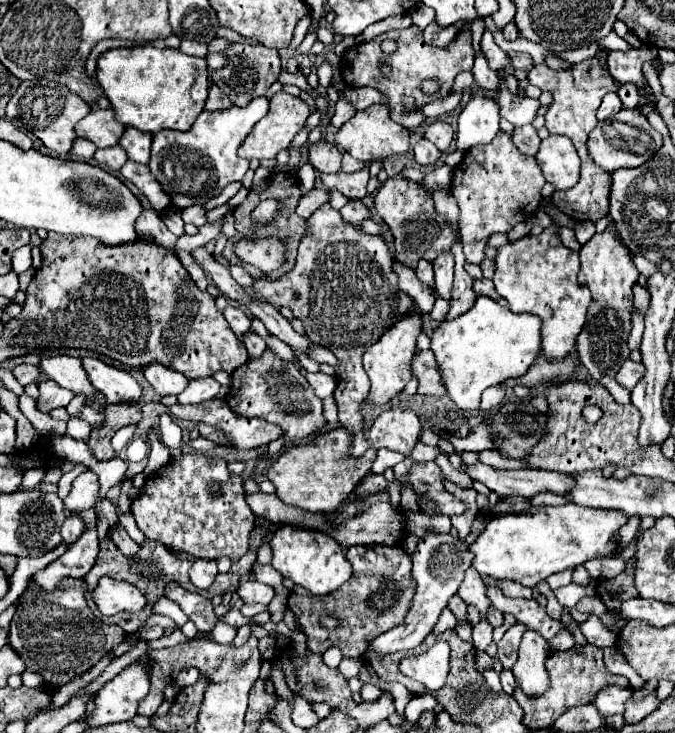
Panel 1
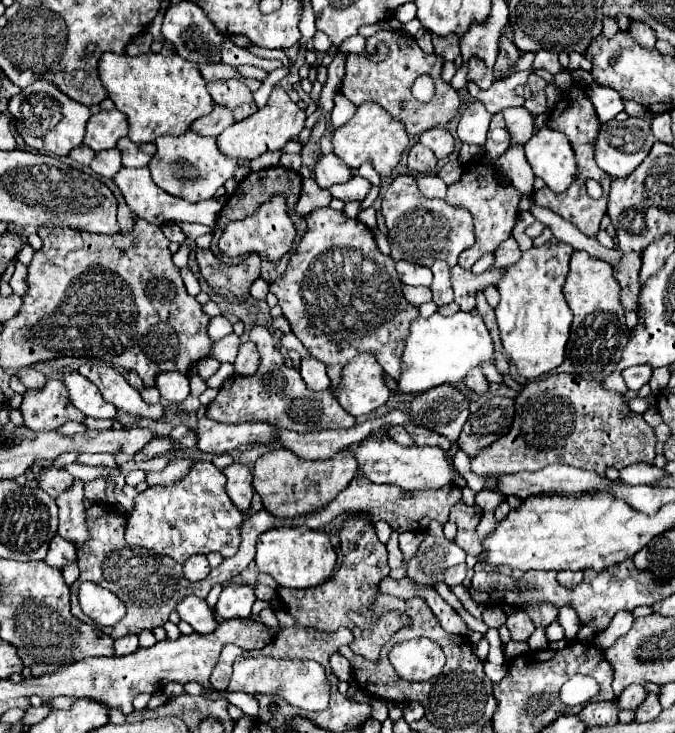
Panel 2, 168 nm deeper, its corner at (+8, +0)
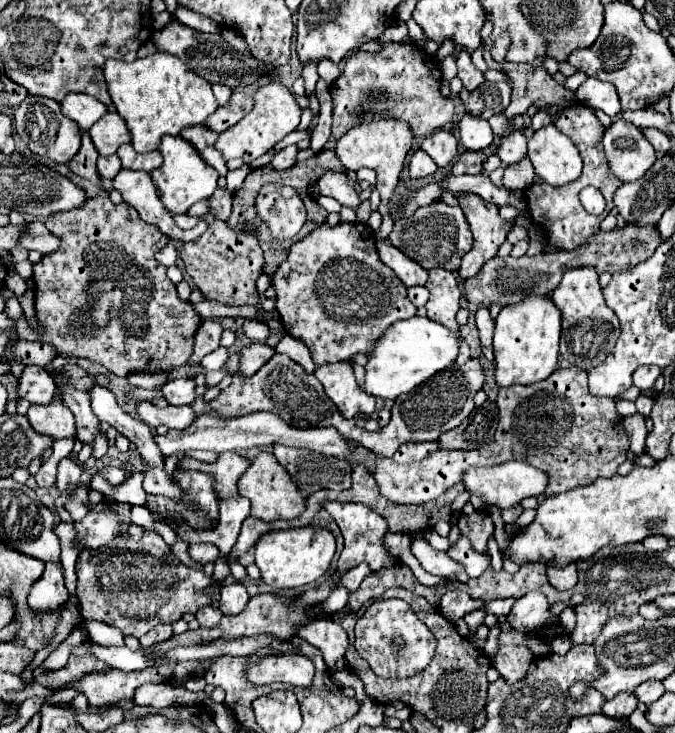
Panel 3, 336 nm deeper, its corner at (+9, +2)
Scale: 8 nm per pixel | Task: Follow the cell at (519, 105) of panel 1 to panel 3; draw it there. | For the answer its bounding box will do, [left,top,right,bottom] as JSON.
[496,130,526,164]

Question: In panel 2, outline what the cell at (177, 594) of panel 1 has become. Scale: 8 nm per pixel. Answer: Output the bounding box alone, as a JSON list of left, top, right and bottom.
[177,596,219,634]

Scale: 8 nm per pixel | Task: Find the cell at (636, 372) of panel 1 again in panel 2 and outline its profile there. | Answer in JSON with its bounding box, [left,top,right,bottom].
[623,364,653,390]

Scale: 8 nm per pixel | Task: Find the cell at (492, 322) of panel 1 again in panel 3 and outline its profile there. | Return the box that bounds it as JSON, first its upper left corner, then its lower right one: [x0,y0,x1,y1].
[366,316,460,398]

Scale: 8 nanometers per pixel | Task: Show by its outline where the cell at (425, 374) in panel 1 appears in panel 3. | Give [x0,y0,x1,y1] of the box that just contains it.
[272,224,416,366]

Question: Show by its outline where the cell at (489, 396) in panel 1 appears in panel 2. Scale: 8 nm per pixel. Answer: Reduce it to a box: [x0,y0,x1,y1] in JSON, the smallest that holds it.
[465,368,489,394]

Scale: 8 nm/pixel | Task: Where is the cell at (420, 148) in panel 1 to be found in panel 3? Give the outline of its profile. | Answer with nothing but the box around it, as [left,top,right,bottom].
[410,150,438,178]

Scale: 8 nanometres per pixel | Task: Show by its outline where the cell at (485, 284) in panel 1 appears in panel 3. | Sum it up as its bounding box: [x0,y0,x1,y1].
[474,306,494,364]

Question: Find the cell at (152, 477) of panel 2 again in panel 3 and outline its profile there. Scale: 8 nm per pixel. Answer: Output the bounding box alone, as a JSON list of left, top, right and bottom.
[176,452,250,500]

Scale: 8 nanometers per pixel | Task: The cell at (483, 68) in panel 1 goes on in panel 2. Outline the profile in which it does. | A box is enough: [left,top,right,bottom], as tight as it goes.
[467,72,529,114]

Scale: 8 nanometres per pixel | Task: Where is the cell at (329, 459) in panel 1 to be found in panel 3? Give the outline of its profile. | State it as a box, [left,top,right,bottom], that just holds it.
[238,452,306,522]

